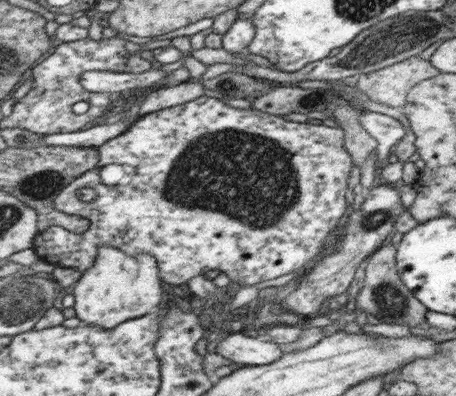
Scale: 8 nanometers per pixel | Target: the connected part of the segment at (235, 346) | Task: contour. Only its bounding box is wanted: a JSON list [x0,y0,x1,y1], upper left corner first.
[217,332,283,366]

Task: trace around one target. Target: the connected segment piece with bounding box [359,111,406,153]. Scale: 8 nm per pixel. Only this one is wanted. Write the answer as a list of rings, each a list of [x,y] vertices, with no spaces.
[[[373,111],[361,112],[360,123],[362,127],[374,137],[379,145],[381,153],[387,153],[400,142],[406,134],[404,124],[390,117]]]

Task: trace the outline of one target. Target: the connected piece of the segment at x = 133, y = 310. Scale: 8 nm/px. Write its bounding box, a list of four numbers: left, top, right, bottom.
[74,247,162,330]

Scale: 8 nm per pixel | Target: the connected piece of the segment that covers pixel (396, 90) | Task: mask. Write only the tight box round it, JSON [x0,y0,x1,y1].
[358,55,439,109]

